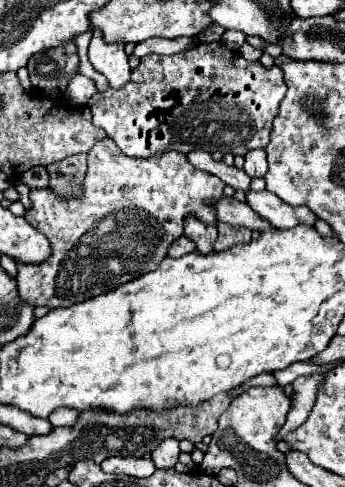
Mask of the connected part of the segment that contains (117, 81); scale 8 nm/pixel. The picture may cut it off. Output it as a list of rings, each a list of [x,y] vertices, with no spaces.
[[[95,31],[89,45],[89,61],[101,75],[107,77],[111,89],[123,89],[131,79],[131,69],[127,55],[123,51],[125,43],[105,43],[101,33]]]

